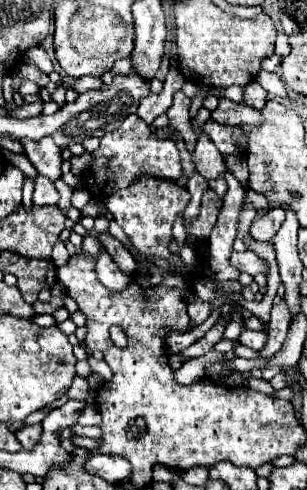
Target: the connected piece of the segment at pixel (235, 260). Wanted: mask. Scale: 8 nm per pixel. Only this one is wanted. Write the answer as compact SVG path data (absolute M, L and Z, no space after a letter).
M243 251L243 253L233 253L231 255L231 263L239 269L239 271L245 271L249 273L251 277L255 277L257 273L267 273L269 271L269 265L265 259L261 259L257 253L253 251Z

